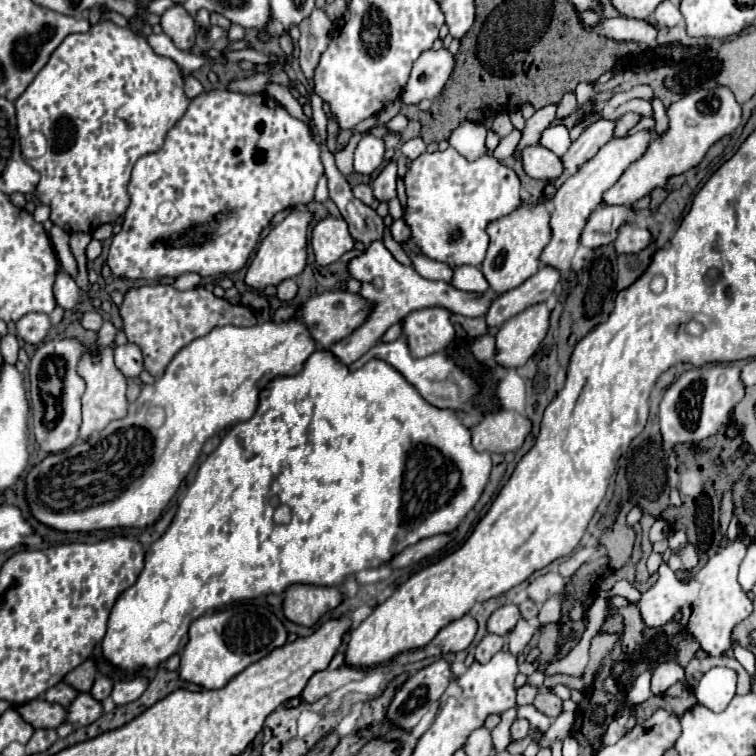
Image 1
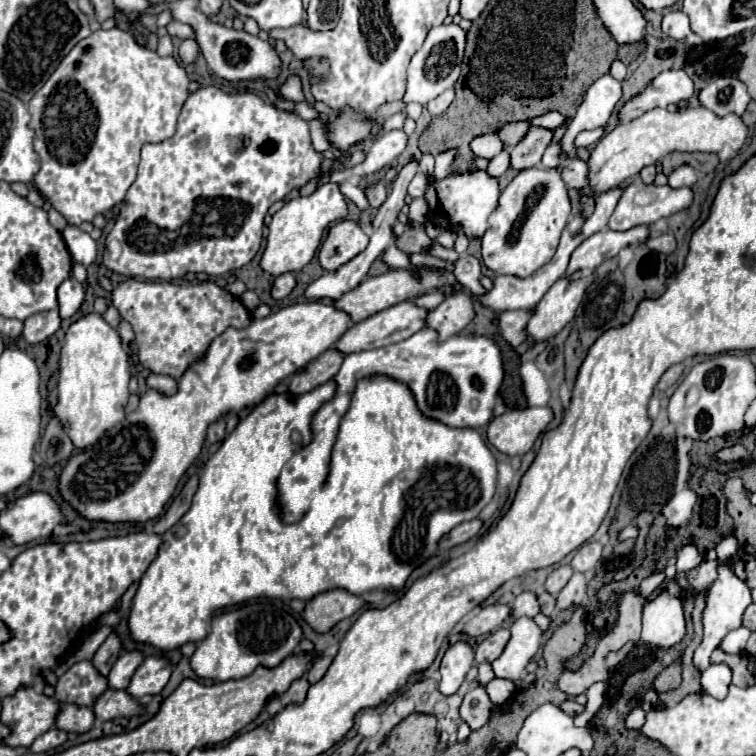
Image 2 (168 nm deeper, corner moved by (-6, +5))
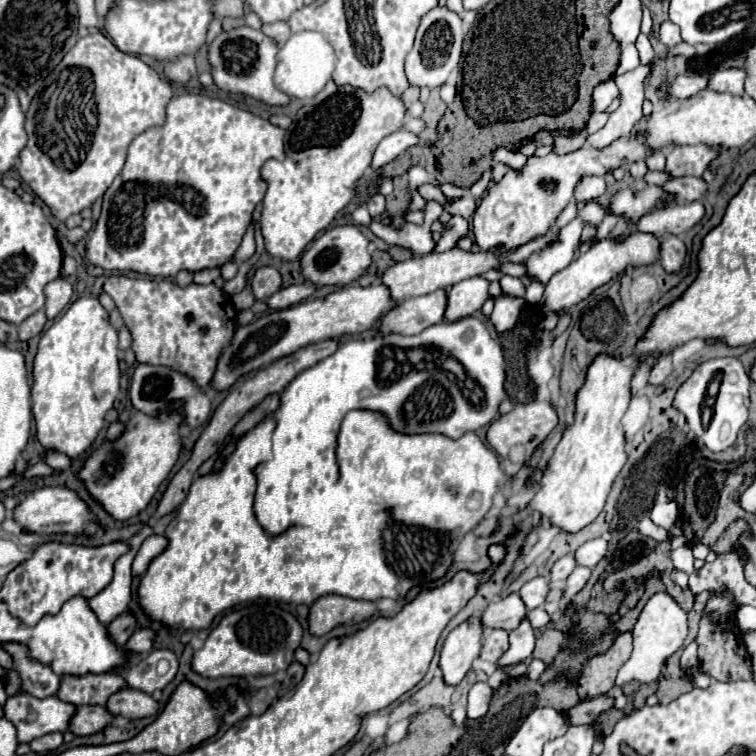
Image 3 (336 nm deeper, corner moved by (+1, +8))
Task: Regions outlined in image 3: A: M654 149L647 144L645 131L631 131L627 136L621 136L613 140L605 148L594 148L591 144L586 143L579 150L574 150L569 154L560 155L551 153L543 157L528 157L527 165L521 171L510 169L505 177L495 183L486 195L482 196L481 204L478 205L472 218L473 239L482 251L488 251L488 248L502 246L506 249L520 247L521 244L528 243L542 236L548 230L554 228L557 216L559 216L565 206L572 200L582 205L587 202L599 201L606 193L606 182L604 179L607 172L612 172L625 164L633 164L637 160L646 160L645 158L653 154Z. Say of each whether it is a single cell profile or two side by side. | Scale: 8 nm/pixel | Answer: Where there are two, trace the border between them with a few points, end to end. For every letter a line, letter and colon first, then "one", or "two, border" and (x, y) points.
A: two, border (603, 177), (598, 175), (585, 176), (574, 187), (574, 199)

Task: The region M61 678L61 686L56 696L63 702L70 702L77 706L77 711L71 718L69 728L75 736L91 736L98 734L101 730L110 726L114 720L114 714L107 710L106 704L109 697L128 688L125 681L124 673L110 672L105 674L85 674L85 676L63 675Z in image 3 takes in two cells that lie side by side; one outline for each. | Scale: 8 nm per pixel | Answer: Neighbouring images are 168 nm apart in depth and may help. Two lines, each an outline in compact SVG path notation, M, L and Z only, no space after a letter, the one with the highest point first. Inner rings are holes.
M124 673L85 674L85 676L63 675L56 696L63 702L75 706L106 706L109 697L128 688Z
M77 706L77 711L71 718L68 730L75 736L91 736L110 726L113 720L114 714L111 714L106 706Z

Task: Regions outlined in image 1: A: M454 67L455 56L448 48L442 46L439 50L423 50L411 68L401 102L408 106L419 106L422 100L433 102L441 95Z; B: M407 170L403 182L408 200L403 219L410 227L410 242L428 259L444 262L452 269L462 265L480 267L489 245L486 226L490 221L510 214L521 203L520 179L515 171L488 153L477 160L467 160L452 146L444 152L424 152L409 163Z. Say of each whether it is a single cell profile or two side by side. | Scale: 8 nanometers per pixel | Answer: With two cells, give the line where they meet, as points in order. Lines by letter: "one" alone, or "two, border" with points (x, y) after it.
A: one
B: one

